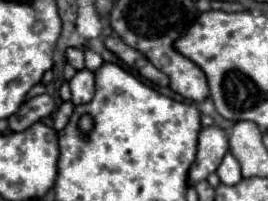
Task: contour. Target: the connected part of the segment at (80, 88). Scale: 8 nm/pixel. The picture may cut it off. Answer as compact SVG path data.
M80 70L76 76L70 80L70 90L72 90L72 104L88 104L94 96L94 74L90 70Z

